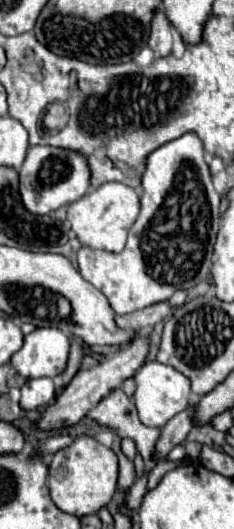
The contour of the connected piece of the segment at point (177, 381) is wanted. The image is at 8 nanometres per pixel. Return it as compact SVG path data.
M158 361L146 363L136 375L136 393L134 393L134 403L140 415L140 421L148 427L158 427L162 429L174 415L184 411L190 405L190 381L184 377L180 371L172 369L170 365L162 365Z

